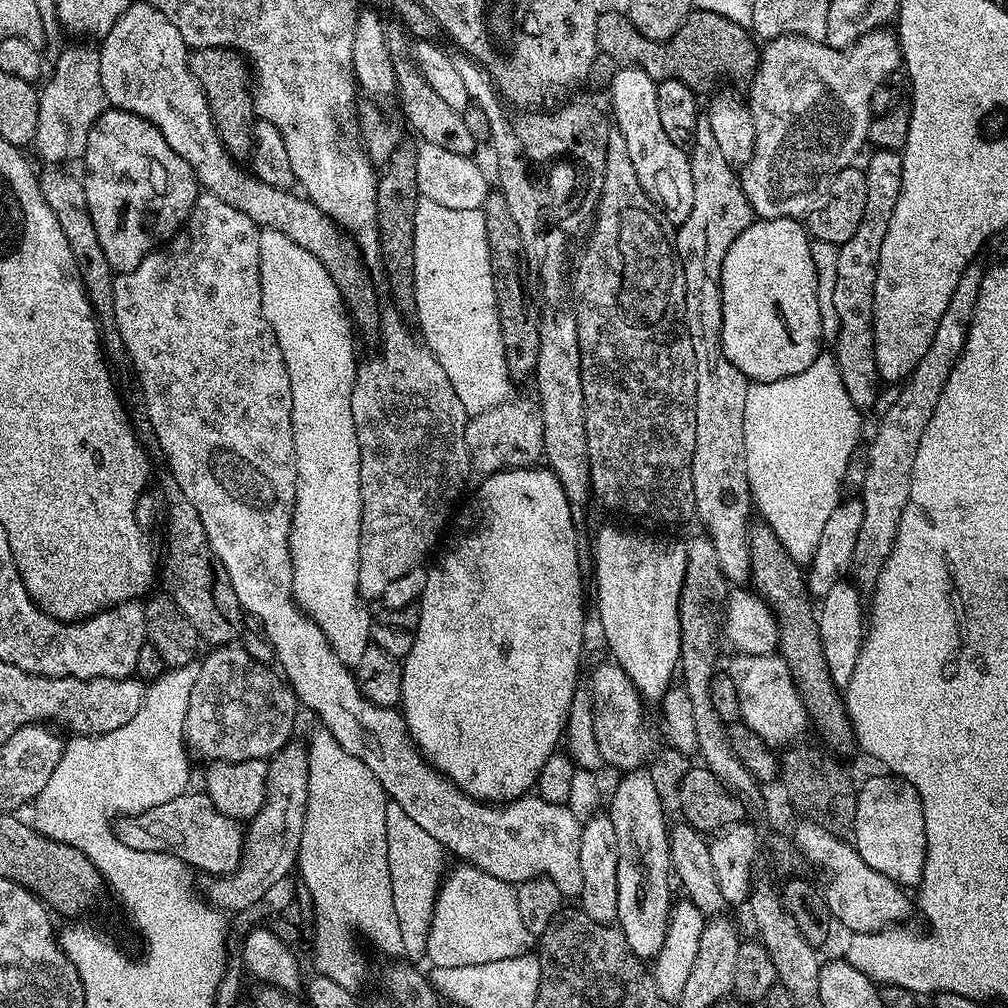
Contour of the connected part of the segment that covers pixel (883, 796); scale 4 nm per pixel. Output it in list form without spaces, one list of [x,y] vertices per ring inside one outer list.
[[[883,774],[884,776],[872,776],[863,785],[859,785],[856,797],[860,800],[860,813],[856,815],[856,824],[852,836],[857,854],[878,874],[886,874],[905,890],[917,887],[922,878],[922,870],[926,862],[926,822],[924,821],[924,807],[918,798],[918,790],[912,792],[914,786],[908,788],[910,782],[906,782],[900,776]]]

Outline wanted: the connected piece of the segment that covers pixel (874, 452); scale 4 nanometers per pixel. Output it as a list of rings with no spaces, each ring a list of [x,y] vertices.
[[[976,262],[969,264],[962,278],[958,278],[958,286],[954,286],[954,294],[950,294],[950,306],[946,306],[938,322],[938,330],[934,330],[930,350],[922,354],[922,362],[918,362],[915,370],[903,381],[901,388],[904,389],[897,394],[896,401],[885,410],[884,417],[881,418],[880,425],[872,436],[872,445],[867,445],[866,478],[858,496],[864,503],[862,530],[858,530],[858,542],[854,546],[850,569],[851,579],[861,589],[875,589],[876,579],[880,576],[880,567],[887,562],[890,550],[896,541],[898,522],[909,507],[908,495],[914,458],[918,454],[918,442],[922,442],[922,434],[938,406],[938,398],[946,386],[946,378],[950,378],[950,370],[954,370],[958,358],[964,352],[968,328],[972,325],[972,315],[986,279],[985,269],[983,267],[980,269],[978,265]]]

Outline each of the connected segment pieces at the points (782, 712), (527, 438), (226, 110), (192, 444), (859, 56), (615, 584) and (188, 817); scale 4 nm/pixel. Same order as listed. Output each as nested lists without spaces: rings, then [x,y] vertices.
[[[754,654],[753,656],[731,657],[733,660],[726,665],[726,671],[730,678],[734,678],[734,690],[738,690],[738,702],[740,703],[740,720],[758,738],[773,746],[791,745],[799,741],[804,732],[804,727],[809,727],[808,712],[804,709],[804,703],[796,689],[794,678],[790,674],[790,666],[779,654],[767,656],[766,654]]]
[[[511,399],[494,410],[475,413],[464,427],[468,463],[480,474],[505,472],[515,468],[530,468],[541,463],[544,454],[544,419],[539,403]]]
[[[198,48],[188,58],[190,70],[206,94],[220,141],[234,158],[247,157],[254,148],[254,92],[249,81],[240,80],[240,64],[240,53],[230,48]]]
[[[201,191],[197,195],[192,212],[188,215],[181,231],[177,232],[171,240],[163,245],[162,250],[151,252],[134,270],[119,273],[112,282],[112,310],[114,320],[120,323],[120,332],[124,335],[124,348],[136,367],[136,376],[140,379],[140,388],[144,391],[144,404],[148,407],[148,420],[156,431],[156,440],[164,451],[164,460],[180,487],[179,495],[189,500],[198,512],[198,518],[208,535],[210,546],[214,554],[222,562],[228,575],[230,586],[238,596],[240,607],[249,617],[252,616],[264,627],[264,636],[272,643],[280,664],[284,667],[283,679],[288,681],[292,691],[296,693],[297,701],[304,704],[320,719],[319,723],[328,729],[330,734],[342,746],[342,750],[350,750],[354,758],[366,762],[370,766],[370,774],[378,778],[382,790],[387,794],[389,801],[399,804],[402,809],[418,825],[426,830],[427,834],[436,838],[449,853],[457,856],[457,861],[465,865],[478,868],[481,872],[490,874],[502,882],[518,885],[535,876],[548,876],[558,886],[561,897],[579,897],[582,890],[582,870],[578,866],[578,842],[580,841],[581,820],[577,818],[568,807],[562,804],[551,804],[542,799],[538,794],[521,796],[518,800],[509,800],[506,804],[490,804],[483,800],[476,800],[466,795],[455,782],[448,780],[436,771],[420,754],[412,737],[408,735],[408,728],[404,725],[403,715],[396,708],[380,708],[360,692],[356,685],[356,677],[349,665],[343,664],[334,654],[328,639],[322,630],[305,612],[300,610],[292,598],[292,559],[288,549],[288,535],[292,525],[292,511],[296,505],[296,455],[294,454],[294,430],[292,429],[292,395],[290,394],[290,374],[286,370],[286,362],[282,358],[282,350],[274,338],[274,330],[270,322],[262,314],[262,282],[260,281],[260,255],[258,242],[261,229],[242,210],[234,210],[230,202],[222,202],[214,194]]]
[[[881,26],[875,32],[867,32],[847,50],[831,48],[827,42],[805,36],[779,36],[763,45],[760,65],[750,77],[752,89],[746,95],[756,127],[754,154],[738,172],[742,190],[759,219],[807,217],[827,192],[834,174],[853,167],[855,160],[852,159],[866,148],[868,123],[874,118],[870,106],[874,86],[893,75],[902,64],[897,33],[888,30]]]
[[[608,524],[596,532],[596,544],[594,540],[594,552],[596,548],[596,612],[600,615],[600,628],[604,631],[604,640],[612,651],[611,659],[634,682],[634,686],[640,692],[640,699],[645,702],[660,702],[668,689],[673,686],[680,663],[680,594],[686,576],[686,562],[688,561],[688,550],[685,541],[667,540],[664,536],[647,536],[644,532],[627,532],[624,528],[615,528]]]
[[[200,790],[194,792],[170,798],[170,802],[162,802],[157,808],[123,817],[119,821],[120,828],[118,824],[119,838],[134,850],[168,852],[193,869],[208,872],[209,877],[227,876],[240,864],[244,832],[237,821],[228,819],[215,808],[208,795]]]

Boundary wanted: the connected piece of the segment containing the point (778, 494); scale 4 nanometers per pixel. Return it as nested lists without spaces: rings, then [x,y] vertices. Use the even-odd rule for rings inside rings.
[[[832,354],[814,358],[809,368],[802,370],[801,376],[782,378],[769,384],[752,382],[748,386],[744,407],[744,457],[752,502],[755,511],[758,514],[760,511],[759,519],[774,530],[790,558],[802,566],[811,565],[818,538],[822,538],[822,530],[826,527],[830,505],[842,496],[842,481],[850,455],[849,449],[844,449],[844,431],[852,424],[848,417],[848,412],[852,411],[848,391]]]

